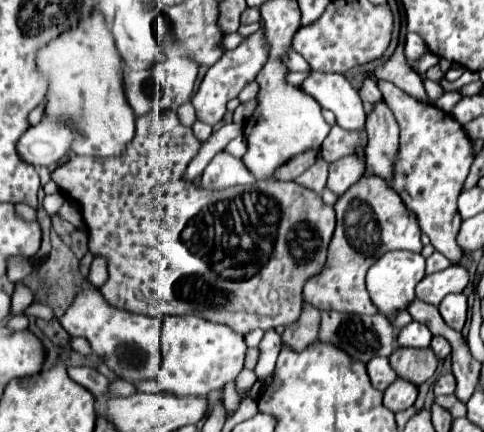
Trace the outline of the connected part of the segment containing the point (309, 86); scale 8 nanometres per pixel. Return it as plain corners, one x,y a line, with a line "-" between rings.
310,71
300,87
308,95
312,95
324,109
334,111
340,127
360,129
366,123
366,113
358,91
352,89
350,81
344,75

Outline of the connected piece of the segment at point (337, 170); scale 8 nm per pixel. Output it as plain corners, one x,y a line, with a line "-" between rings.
350,155
350,157
342,157
334,163
330,163
330,175
328,175
328,187
336,193
342,195
346,189
350,189
362,175
364,175
364,159

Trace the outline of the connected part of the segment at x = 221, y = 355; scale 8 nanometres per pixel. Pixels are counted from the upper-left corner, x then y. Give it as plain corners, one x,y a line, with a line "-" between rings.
182,315
182,317
162,317
162,351
168,367
168,393
178,397
206,397
210,391
224,387
228,381
236,379
236,375
244,367
244,351
246,343
240,333
228,329
228,325
204,321
204,317

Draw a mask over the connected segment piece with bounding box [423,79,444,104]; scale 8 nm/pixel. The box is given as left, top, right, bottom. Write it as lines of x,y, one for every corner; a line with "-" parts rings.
423,79
424,87
429,98
429,102
434,104
435,101
443,94
444,90
439,83
429,79

